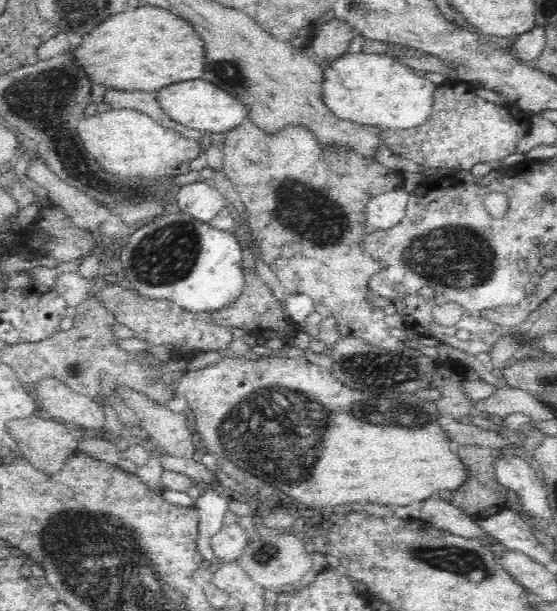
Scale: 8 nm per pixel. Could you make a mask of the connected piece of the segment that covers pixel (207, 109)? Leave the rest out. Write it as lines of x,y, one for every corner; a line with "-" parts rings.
186,80
180,84
174,83
155,92
155,97
159,100
164,112
176,122
202,132
226,133
239,127
248,116
248,108
234,94
224,92
206,80

